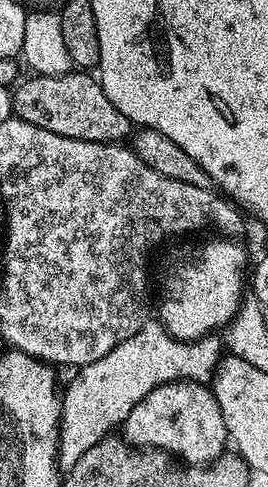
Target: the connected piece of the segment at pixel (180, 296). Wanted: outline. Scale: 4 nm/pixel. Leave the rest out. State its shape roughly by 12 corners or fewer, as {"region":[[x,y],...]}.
{"region":[[171,244],[155,266],[159,324],[173,340],[225,328],[246,253]]}

